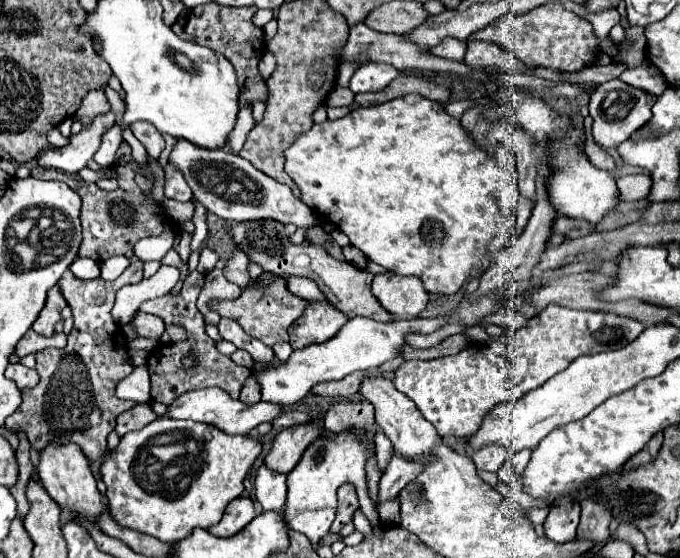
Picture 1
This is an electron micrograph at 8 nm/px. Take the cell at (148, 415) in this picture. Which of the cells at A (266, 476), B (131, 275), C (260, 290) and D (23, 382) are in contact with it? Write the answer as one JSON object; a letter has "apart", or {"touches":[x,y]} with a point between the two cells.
{"A":"apart","B":{"touches":[122,413]},"C":"apart","D":"apart"}

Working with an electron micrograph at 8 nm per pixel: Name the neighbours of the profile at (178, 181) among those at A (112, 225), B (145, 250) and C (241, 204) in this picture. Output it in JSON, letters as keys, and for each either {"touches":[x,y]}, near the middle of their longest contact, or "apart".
{"A":{"touches":[164,184]},"B":"apart","C":{"touches":[184,178]}}

